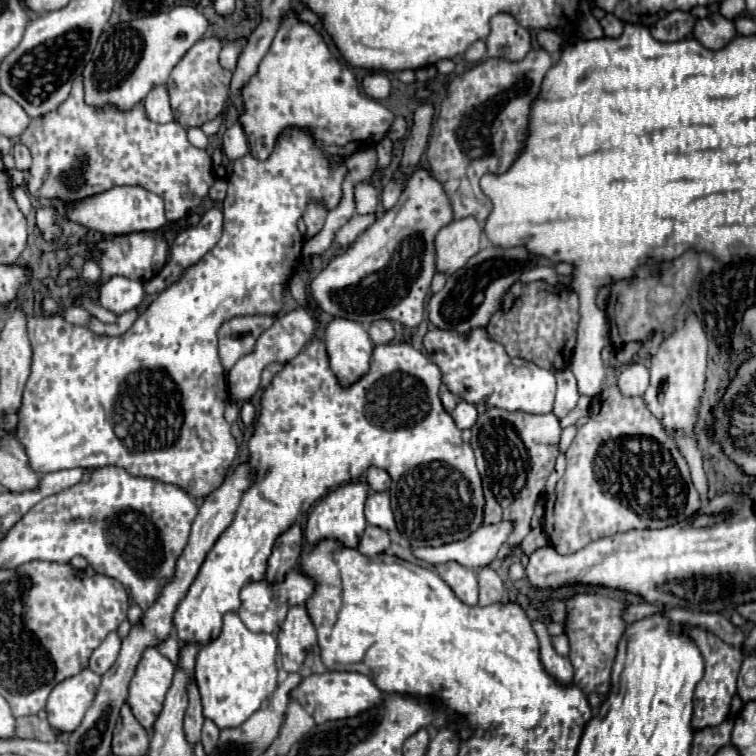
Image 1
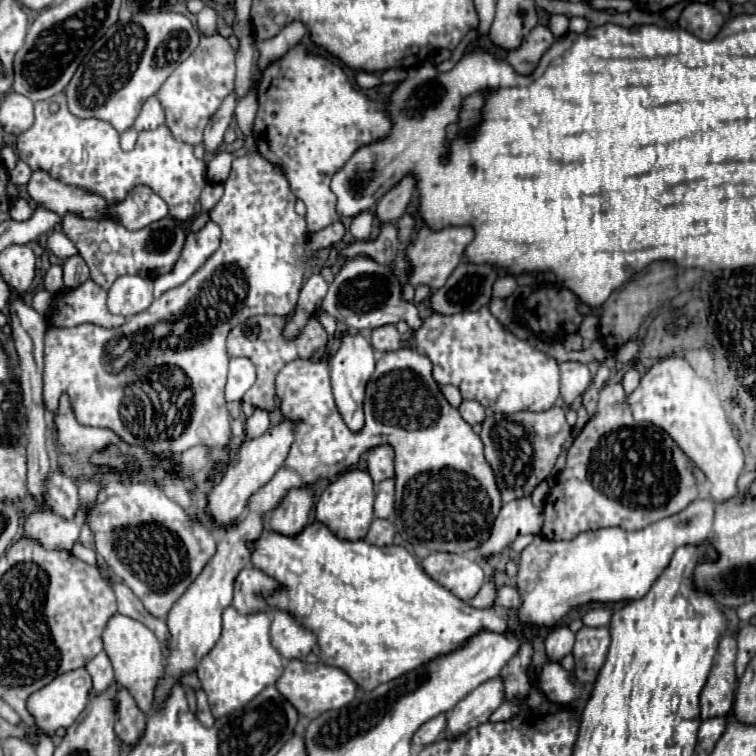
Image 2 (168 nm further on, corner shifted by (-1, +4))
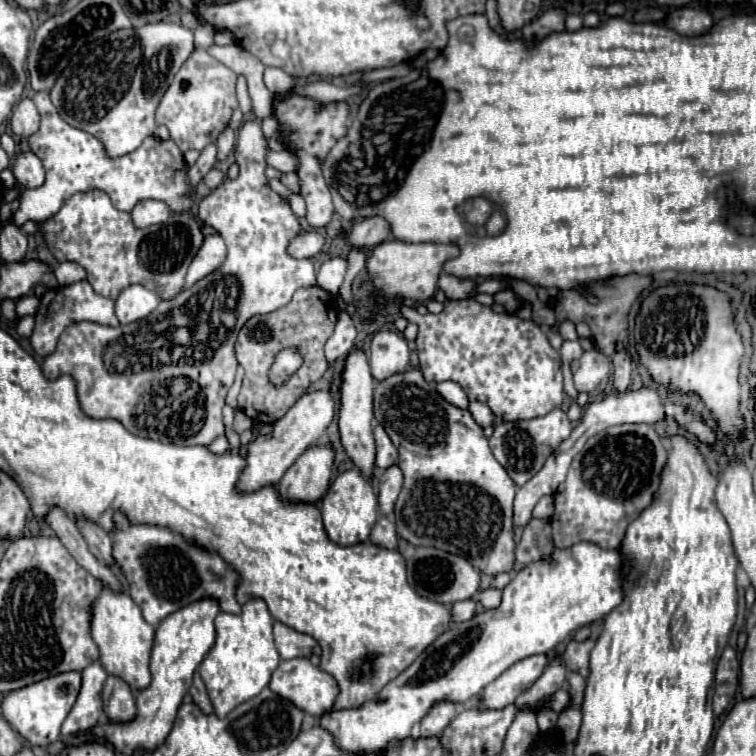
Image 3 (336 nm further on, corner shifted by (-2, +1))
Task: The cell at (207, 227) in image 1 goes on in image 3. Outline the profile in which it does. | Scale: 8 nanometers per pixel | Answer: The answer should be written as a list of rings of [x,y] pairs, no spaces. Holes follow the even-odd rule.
[[[220,234],[206,236],[202,248],[198,250],[198,254],[194,256],[194,260],[192,260],[190,268],[188,268],[184,288],[190,288],[200,278],[214,272],[224,262],[224,258],[226,258],[226,244],[224,244],[222,236]]]

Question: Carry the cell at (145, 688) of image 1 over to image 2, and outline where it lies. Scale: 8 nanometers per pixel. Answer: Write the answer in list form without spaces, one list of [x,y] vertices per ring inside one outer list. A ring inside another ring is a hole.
[[[115,613],[107,621],[101,639],[103,639],[103,649],[113,665],[117,685],[125,687],[133,695],[133,699],[137,701],[141,711],[151,713],[153,711],[153,691],[155,691],[159,677],[163,675],[163,669],[165,669],[161,643],[155,637],[155,633],[149,627],[145,627],[141,621],[135,621],[127,615]]]

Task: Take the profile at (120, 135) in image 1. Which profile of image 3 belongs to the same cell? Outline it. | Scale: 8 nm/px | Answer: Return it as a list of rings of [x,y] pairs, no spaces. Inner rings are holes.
[[[36,92],[32,100],[38,106],[42,122],[40,130],[28,138],[28,144],[46,168],[46,182],[40,188],[24,190],[16,214],[2,226],[14,222],[22,228],[28,220],[42,224],[62,208],[62,202],[66,198],[86,190],[106,192],[112,204],[124,212],[130,212],[136,202],[148,198],[166,202],[172,212],[188,212],[194,206],[196,186],[188,180],[188,166],[182,158],[182,150],[178,150],[174,140],[162,142],[150,136],[142,142],[142,146],[136,152],[126,154],[122,158],[110,158],[102,142],[98,142],[98,138],[70,126],[60,118],[56,106],[50,102],[48,92]]]

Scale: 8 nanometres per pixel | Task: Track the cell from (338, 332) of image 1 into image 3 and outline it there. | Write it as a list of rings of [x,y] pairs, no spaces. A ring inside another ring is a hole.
[[[354,350],[346,356],[342,368],[342,384],[340,384],[340,436],[346,454],[352,462],[362,470],[362,474],[370,476],[374,472],[374,436],[372,436],[372,390],[374,378],[370,374],[370,362],[362,350]]]

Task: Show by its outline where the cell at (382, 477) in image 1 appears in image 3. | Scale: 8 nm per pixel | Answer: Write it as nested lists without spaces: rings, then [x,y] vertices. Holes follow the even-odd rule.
[[[382,426],[374,428],[374,438],[376,438],[376,468],[386,470],[398,464],[398,450]]]

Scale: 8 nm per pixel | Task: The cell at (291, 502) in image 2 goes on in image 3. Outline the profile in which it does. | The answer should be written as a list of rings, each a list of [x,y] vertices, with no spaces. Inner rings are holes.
[[[310,446],[284,474],[278,494],[286,502],[318,502],[330,484],[334,452],[326,446]]]

